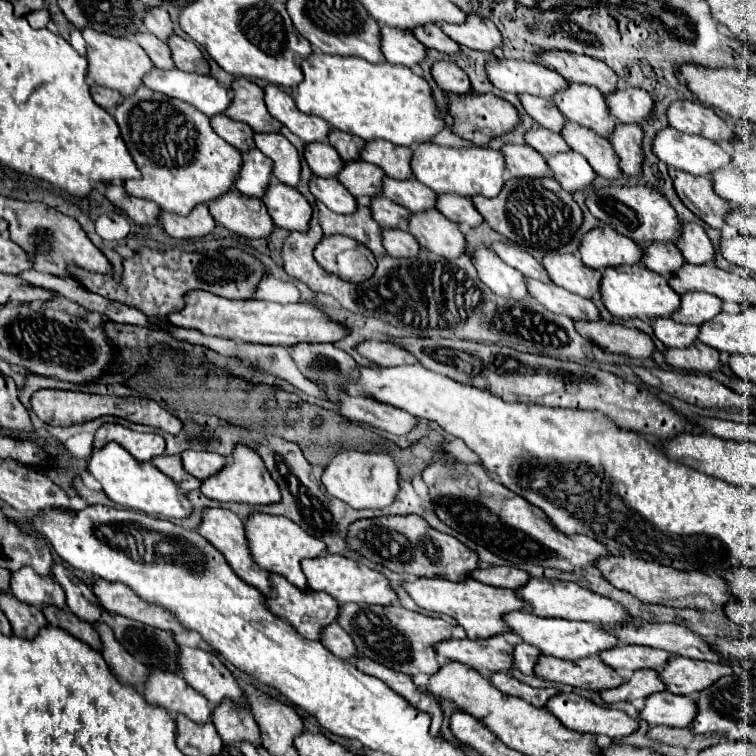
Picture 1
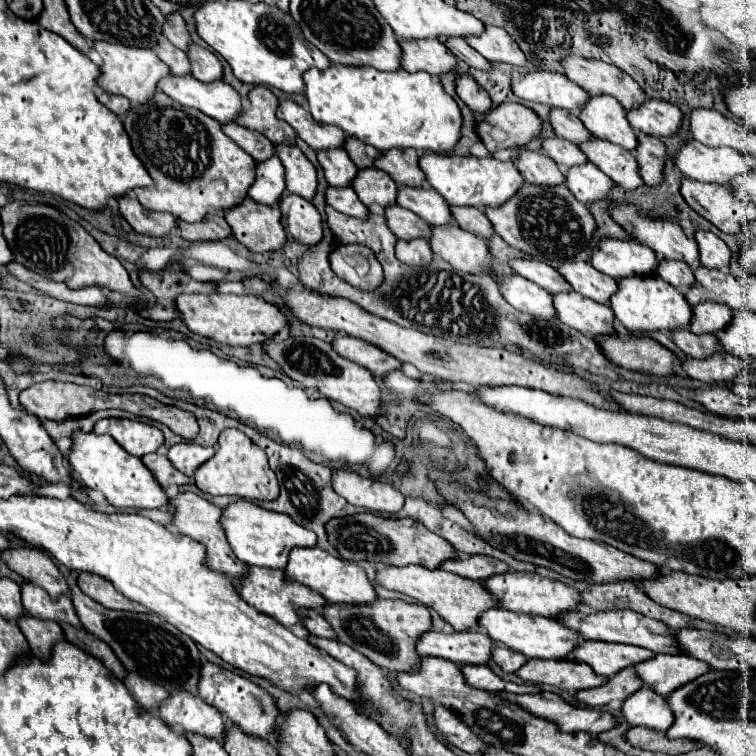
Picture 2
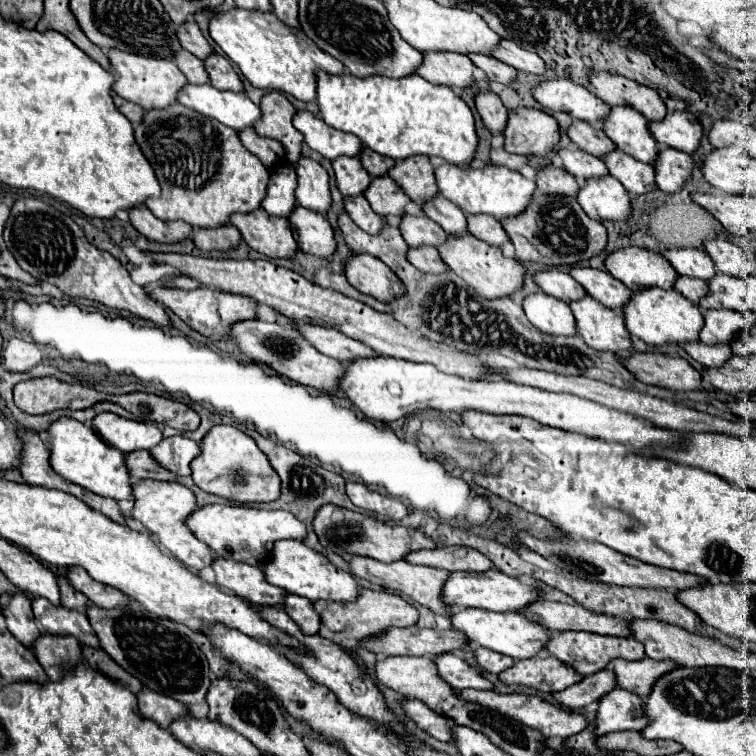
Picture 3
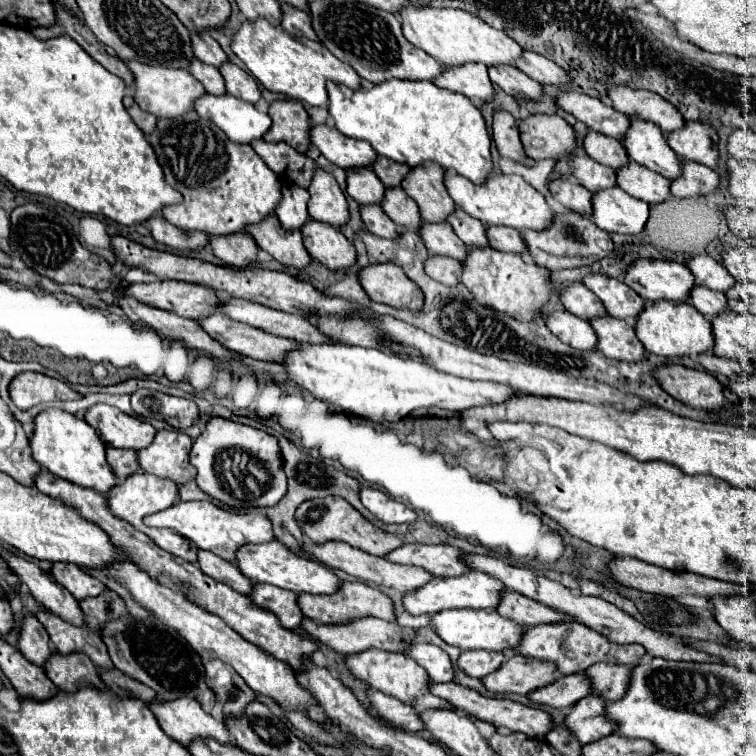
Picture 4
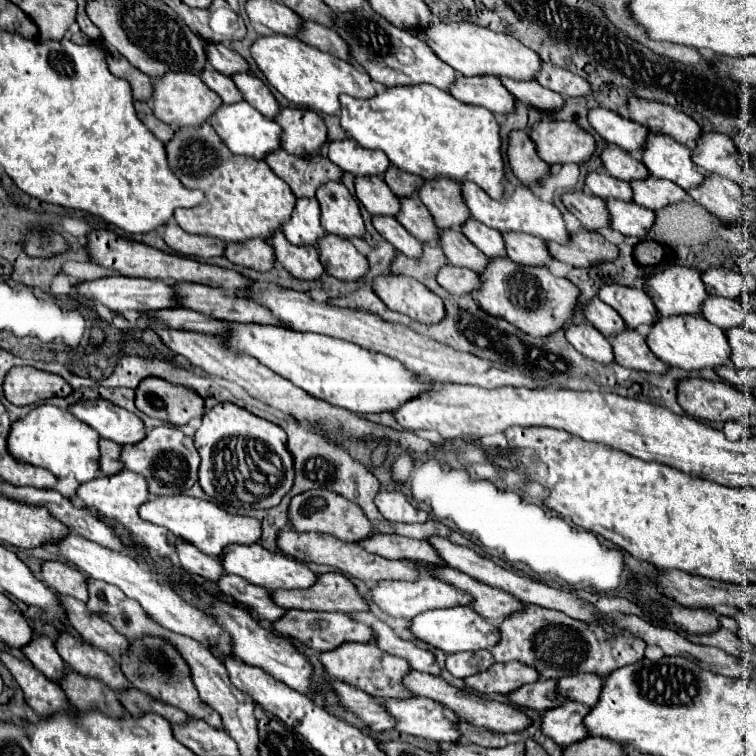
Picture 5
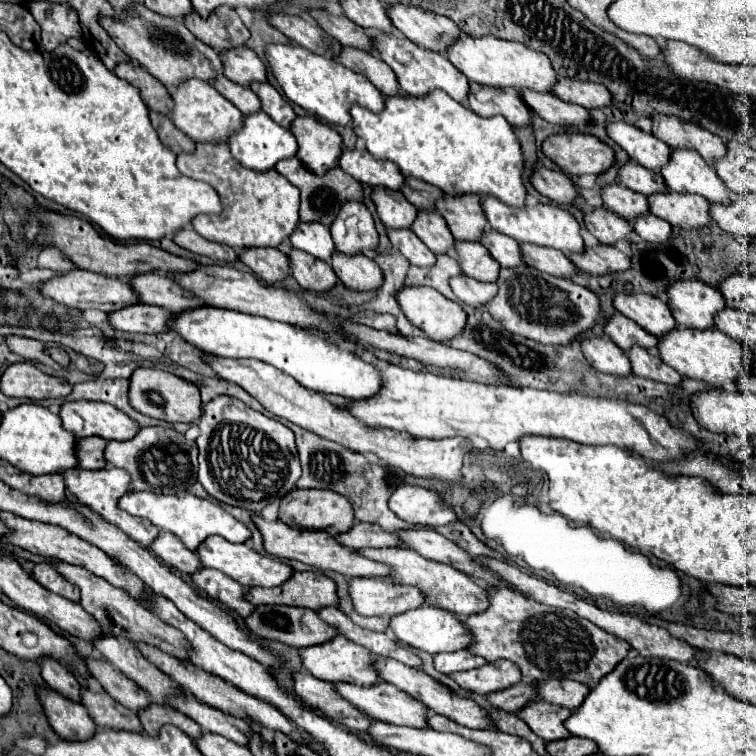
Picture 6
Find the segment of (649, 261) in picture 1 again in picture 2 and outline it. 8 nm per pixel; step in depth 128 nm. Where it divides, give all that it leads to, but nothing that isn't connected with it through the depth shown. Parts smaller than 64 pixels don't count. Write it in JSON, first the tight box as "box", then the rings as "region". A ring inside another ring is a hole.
{"box":[656,260,694,292],"region":[[[660,260],[656,274],[680,292],[688,290],[694,284],[694,274],[682,260]]]}

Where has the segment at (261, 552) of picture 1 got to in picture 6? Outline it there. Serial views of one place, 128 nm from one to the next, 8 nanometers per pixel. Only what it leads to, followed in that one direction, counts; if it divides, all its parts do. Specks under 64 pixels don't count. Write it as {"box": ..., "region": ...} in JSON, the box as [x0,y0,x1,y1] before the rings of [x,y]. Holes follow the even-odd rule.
{"box":[120,492,250,548],"region":[[[128,492],[120,498],[120,508],[126,510],[132,516],[140,516],[156,524],[164,532],[176,534],[186,548],[198,548],[208,536],[222,536],[228,542],[246,542],[250,540],[250,530],[244,522],[236,520],[232,514],[228,514],[220,504],[214,504],[210,500],[198,498],[194,494],[184,496],[164,496],[164,494],[152,494],[152,492]]]}

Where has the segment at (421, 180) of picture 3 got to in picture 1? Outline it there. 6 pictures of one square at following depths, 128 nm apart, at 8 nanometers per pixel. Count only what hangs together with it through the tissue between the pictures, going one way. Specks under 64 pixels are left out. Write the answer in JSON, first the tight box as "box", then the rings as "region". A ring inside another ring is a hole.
{"box":[360,140,412,180],"region":[[[372,140],[372,144],[364,144],[364,152],[360,152],[360,158],[380,166],[384,174],[390,178],[406,180],[412,176],[410,172],[412,148],[392,146],[386,140]]]}

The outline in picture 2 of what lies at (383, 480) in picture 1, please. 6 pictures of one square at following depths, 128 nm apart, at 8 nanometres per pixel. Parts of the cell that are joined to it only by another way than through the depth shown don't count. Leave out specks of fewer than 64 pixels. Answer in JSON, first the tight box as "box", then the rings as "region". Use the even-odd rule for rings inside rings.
{"box":[332,468,404,512],"region":[[[340,468],[332,474],[332,488],[352,506],[368,508],[372,512],[398,512],[404,506],[404,496],[388,482],[362,478],[360,474]]]}

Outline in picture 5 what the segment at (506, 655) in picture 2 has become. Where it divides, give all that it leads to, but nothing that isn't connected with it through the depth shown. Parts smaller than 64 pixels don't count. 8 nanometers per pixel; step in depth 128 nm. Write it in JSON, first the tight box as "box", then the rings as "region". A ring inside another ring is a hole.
{"box":[446,650,494,678],"region":[[[478,650],[478,652],[458,652],[450,654],[446,660],[446,668],[456,678],[468,678],[472,674],[484,672],[494,664],[494,656],[490,650]]]}

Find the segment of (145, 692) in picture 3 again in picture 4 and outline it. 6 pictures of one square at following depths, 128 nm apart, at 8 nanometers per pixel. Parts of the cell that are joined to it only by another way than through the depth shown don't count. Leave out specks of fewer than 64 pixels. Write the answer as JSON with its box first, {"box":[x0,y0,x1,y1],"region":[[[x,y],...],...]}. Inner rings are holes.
{"box":[148,698,230,746],"region":[[[194,698],[152,702],[148,708],[156,716],[160,728],[182,746],[188,746],[198,736],[214,736],[222,744],[230,742],[230,734],[224,722],[206,714]]]}

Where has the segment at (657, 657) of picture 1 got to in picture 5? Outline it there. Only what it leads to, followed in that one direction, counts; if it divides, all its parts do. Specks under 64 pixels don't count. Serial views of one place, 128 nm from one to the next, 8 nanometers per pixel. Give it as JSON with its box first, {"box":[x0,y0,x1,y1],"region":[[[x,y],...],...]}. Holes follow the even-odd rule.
{"box":[492,604,644,678],"region":[[[526,604],[522,612],[508,616],[500,626],[500,642],[492,648],[496,662],[518,660],[538,670],[542,678],[564,678],[584,672],[596,672],[600,676],[612,674],[616,668],[628,666],[644,658],[644,642],[636,636],[620,634],[608,636],[604,628],[574,620],[558,610],[546,610],[534,604]]]}

